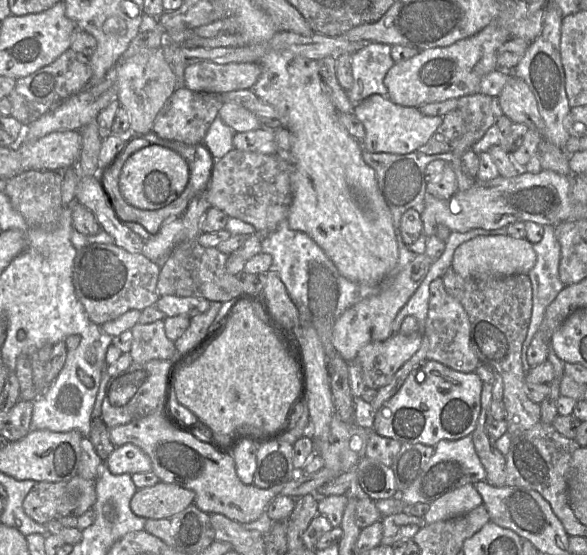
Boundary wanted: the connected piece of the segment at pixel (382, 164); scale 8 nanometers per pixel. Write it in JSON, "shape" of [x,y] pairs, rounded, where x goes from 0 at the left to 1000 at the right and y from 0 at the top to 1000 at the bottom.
{"shape":[[[617,267],[617,281],[622,290],[641,312],[646,346],[659,368],[670,395],[675,432],[678,440],[678,468],[675,479],[663,490],[656,501],[668,501],[678,494],[710,458],[695,449],[683,427],[681,398],[687,386],[700,375],[716,375],[721,371],[726,351],[726,299],[739,288],[758,288],[765,295],[779,283],[772,274],[761,274],[741,279],[722,279],[707,272],[697,277],[666,277],[666,276],[634,276]]]}

